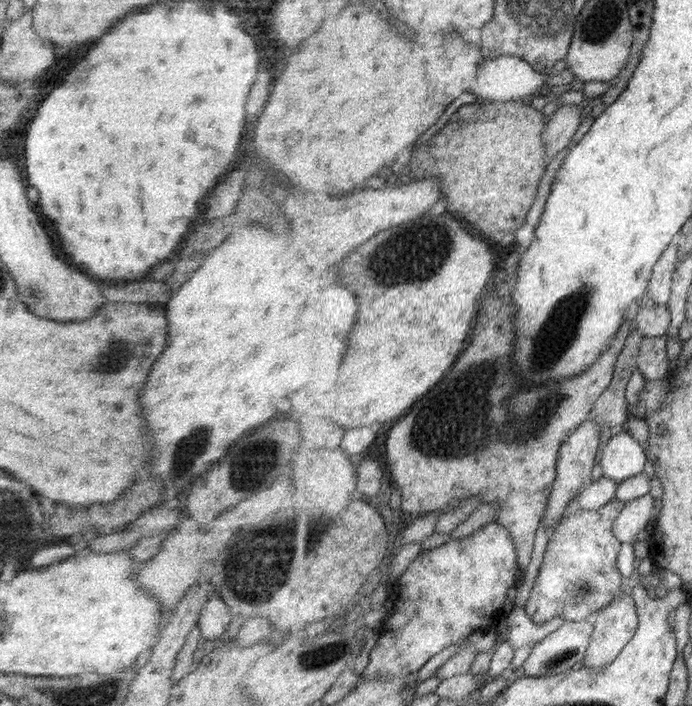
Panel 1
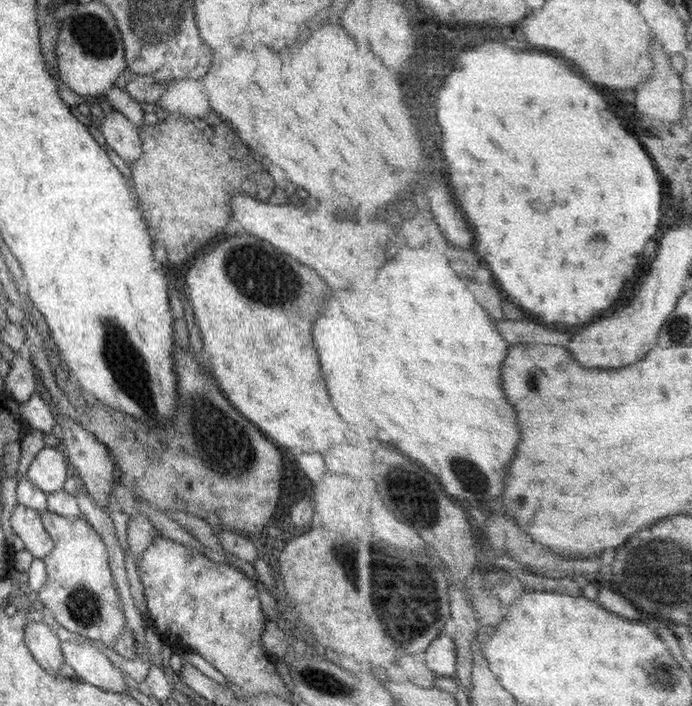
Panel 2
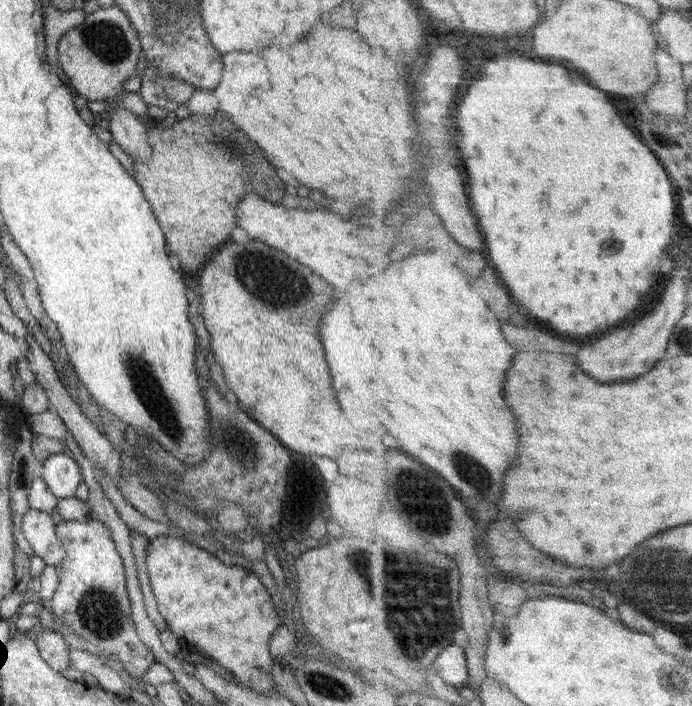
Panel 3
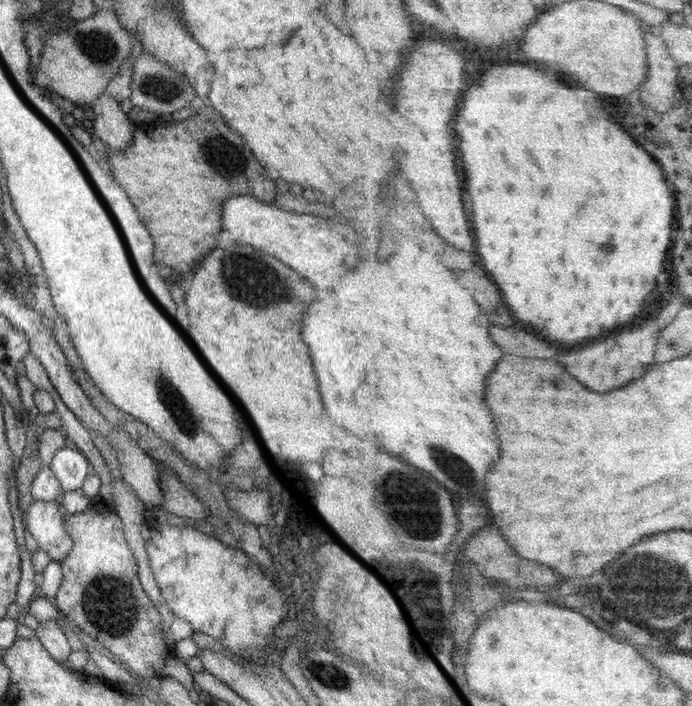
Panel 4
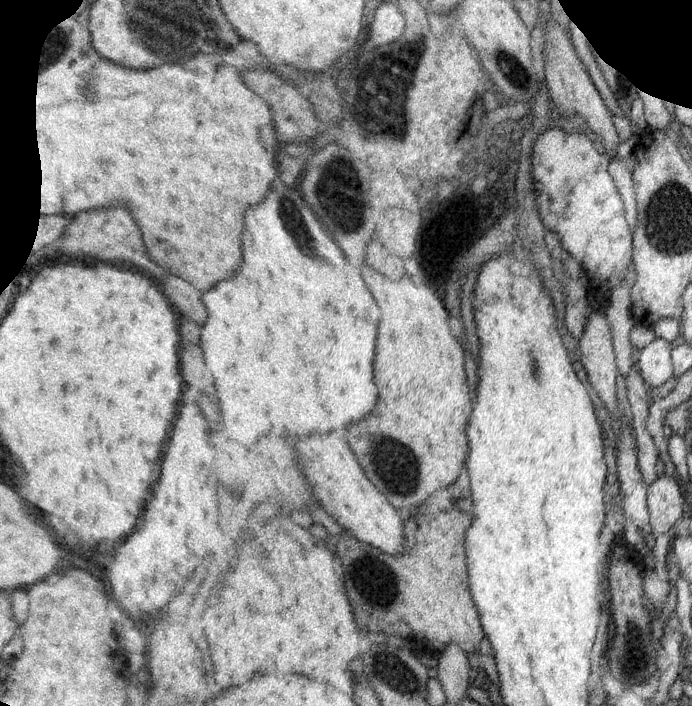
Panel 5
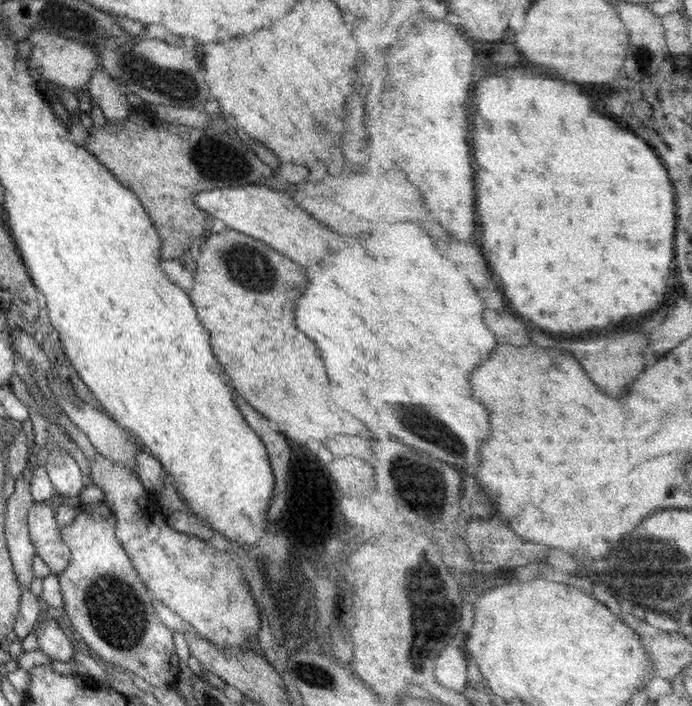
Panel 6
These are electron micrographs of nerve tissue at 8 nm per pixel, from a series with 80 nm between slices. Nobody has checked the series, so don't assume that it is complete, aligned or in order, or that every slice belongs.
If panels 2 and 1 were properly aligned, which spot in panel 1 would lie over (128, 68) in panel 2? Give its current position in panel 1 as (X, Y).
(564, 51)

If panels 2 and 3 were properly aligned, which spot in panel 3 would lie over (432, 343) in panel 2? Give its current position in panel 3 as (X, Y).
(446, 351)

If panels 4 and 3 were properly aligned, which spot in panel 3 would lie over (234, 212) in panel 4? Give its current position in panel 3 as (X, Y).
(241, 207)

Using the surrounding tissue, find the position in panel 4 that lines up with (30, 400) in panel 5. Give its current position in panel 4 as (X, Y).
(612, 182)

